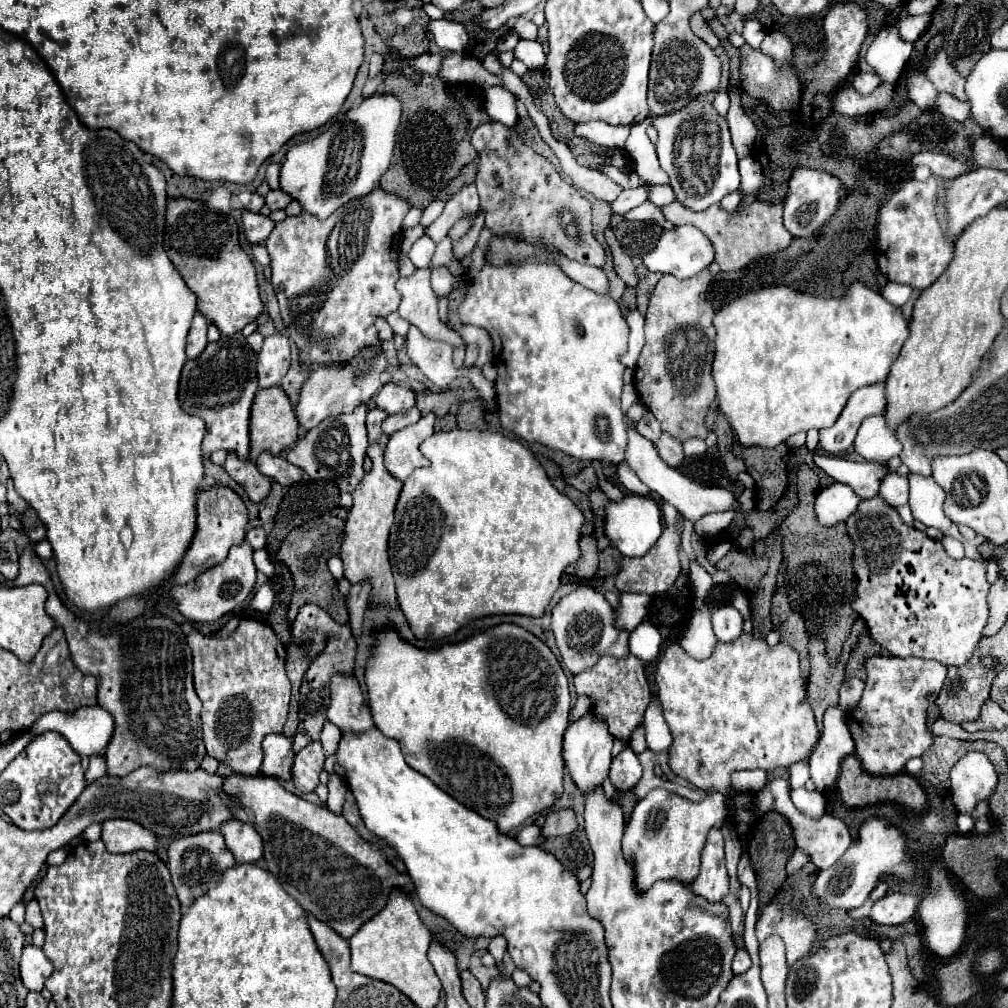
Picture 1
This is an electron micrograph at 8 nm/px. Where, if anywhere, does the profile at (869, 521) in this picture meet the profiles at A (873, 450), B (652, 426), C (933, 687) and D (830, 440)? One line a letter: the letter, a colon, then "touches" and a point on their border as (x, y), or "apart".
A: apart
B: apart
C: touches (921, 657)
D: apart

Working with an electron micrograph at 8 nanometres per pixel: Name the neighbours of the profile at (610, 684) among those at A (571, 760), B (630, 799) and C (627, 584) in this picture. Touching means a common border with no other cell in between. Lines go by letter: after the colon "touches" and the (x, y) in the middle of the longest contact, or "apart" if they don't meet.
A: touches (604, 721)
B: apart
C: apart

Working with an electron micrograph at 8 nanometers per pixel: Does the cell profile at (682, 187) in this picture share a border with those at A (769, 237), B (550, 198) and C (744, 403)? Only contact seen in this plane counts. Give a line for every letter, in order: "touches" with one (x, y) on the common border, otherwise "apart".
A: touches (693, 209)
B: apart
C: apart

